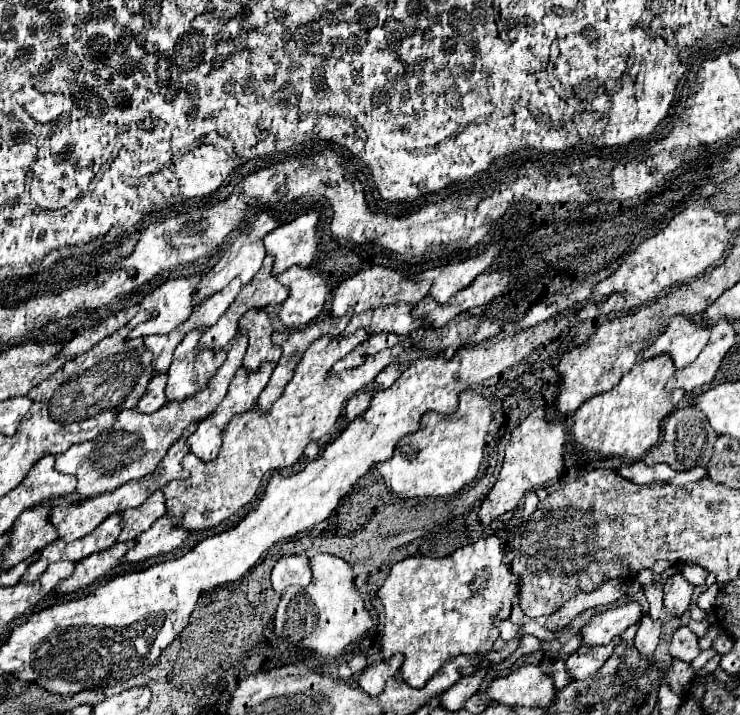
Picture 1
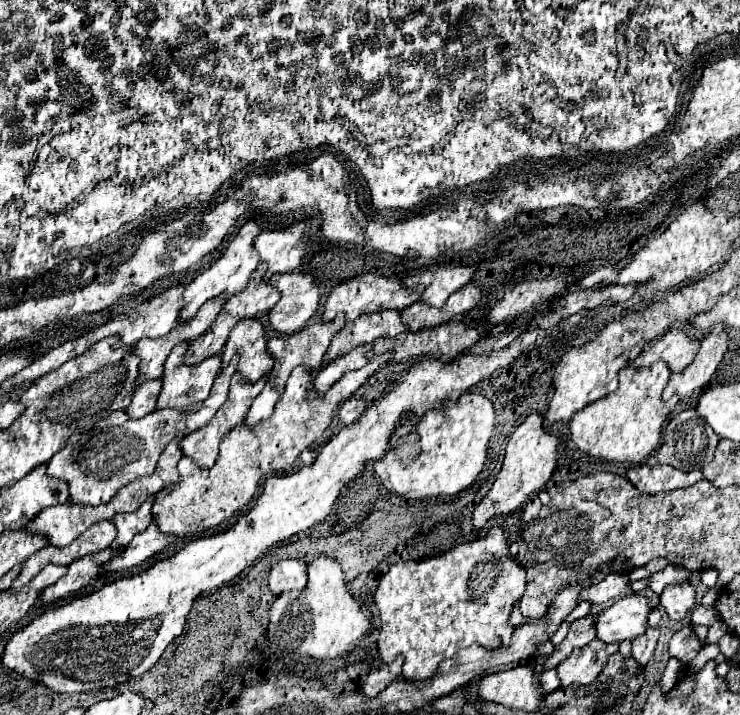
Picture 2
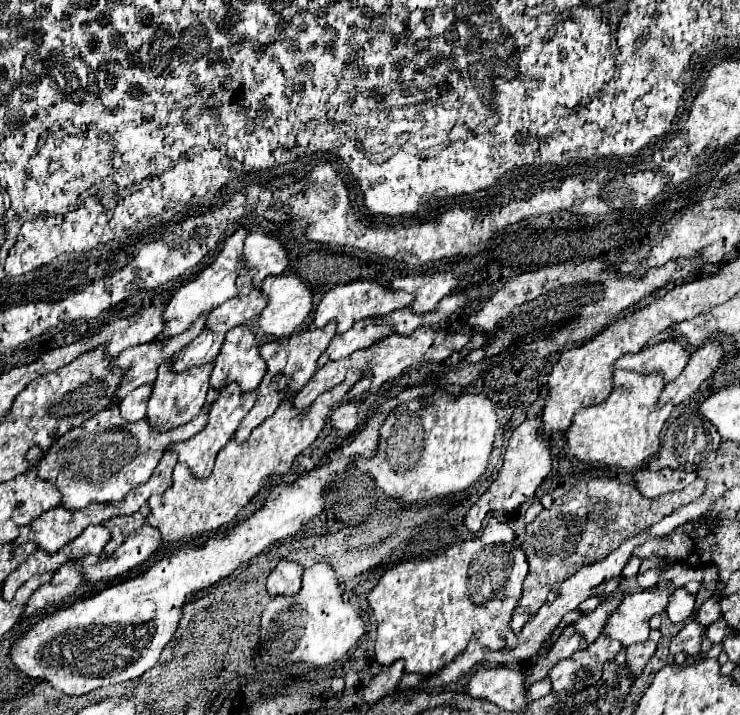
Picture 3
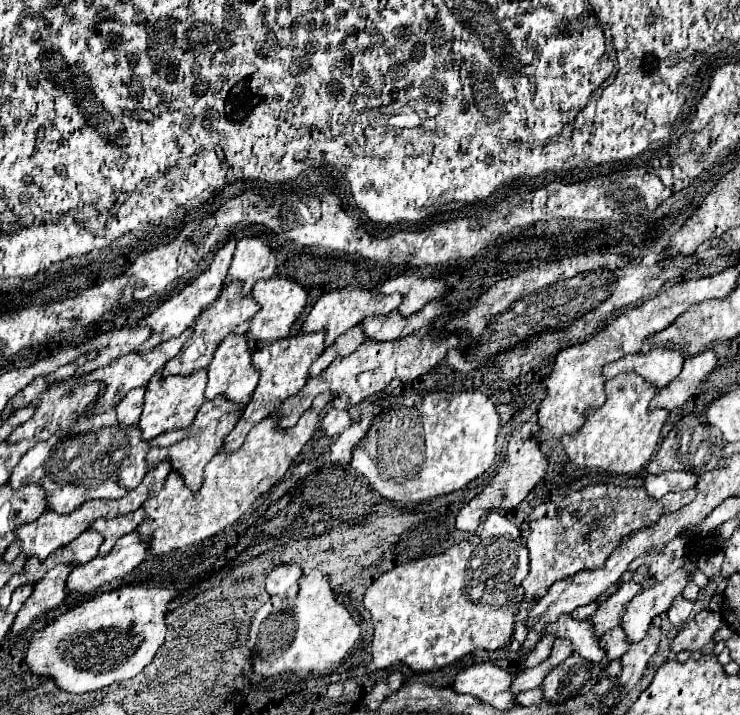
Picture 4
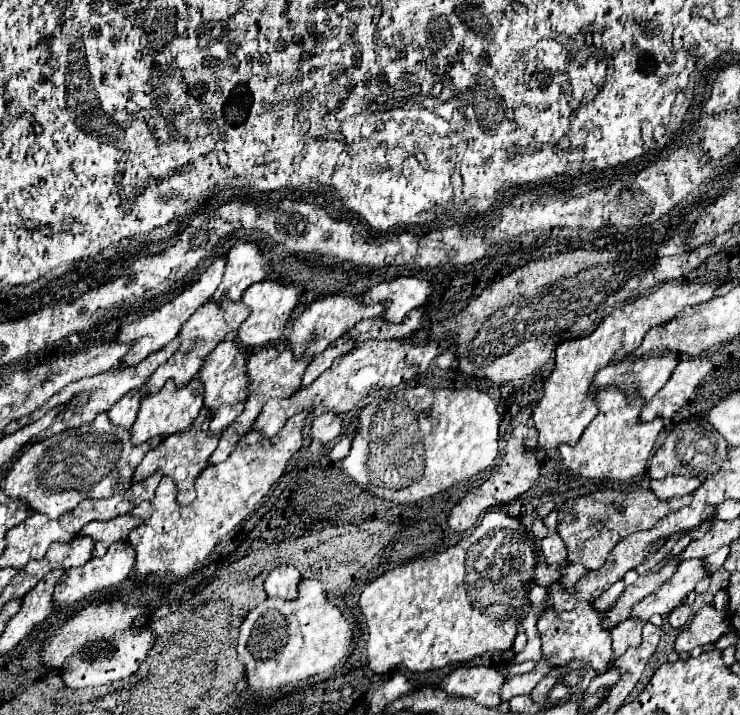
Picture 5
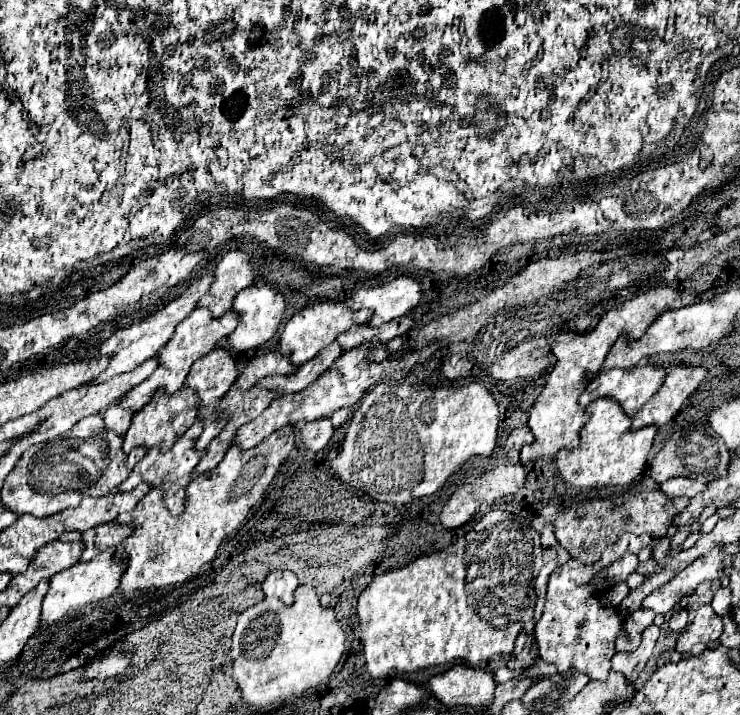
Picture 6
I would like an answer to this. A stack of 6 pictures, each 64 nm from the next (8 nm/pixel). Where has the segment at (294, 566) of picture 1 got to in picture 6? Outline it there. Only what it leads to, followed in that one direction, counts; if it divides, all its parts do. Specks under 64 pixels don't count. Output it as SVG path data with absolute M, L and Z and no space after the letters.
M274 570L268 574L268 578L262 584L266 596L276 596L284 604L292 604L296 588L298 588L298 578L290 570Z

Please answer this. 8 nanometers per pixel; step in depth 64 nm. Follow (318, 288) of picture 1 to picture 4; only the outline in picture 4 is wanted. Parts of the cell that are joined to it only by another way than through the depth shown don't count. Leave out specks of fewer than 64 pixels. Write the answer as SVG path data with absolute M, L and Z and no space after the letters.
M276 276L276 278L268 278L268 280L260 280L254 290L252 296L256 298L256 302L260 304L260 312L252 318L250 322L250 330L248 330L248 338L256 340L256 342L274 342L280 338L286 338L294 326L294 322L298 320L298 316L304 312L306 308L306 300L308 300L308 292L298 284L292 282L284 276Z

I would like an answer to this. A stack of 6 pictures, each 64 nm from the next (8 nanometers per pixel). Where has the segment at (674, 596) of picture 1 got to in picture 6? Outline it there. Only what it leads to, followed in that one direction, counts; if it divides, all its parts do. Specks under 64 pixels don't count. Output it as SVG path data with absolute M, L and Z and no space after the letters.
M684 608L674 610L672 616L670 616L670 620L668 620L668 624L670 624L670 628L672 628L674 632L682 632L682 630L688 626L688 612L686 612Z

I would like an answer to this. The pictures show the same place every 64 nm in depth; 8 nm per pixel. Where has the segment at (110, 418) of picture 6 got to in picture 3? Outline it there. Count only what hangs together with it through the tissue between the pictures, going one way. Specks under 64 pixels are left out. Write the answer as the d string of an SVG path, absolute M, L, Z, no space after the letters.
M152 384L146 386L138 386L136 390L132 390L122 402L120 402L120 412L124 416L124 420L128 422L136 422L142 420L146 416L146 408L148 408L148 398L152 394Z

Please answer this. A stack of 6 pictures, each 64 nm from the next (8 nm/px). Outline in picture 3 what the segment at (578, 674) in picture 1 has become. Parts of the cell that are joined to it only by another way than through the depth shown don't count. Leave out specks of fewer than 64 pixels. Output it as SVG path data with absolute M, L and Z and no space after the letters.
M598 636L586 650L574 652L570 658L560 660L552 670L552 690L582 690L596 684L602 676L604 662L612 660L622 650L622 644L616 640L608 640L606 636Z

